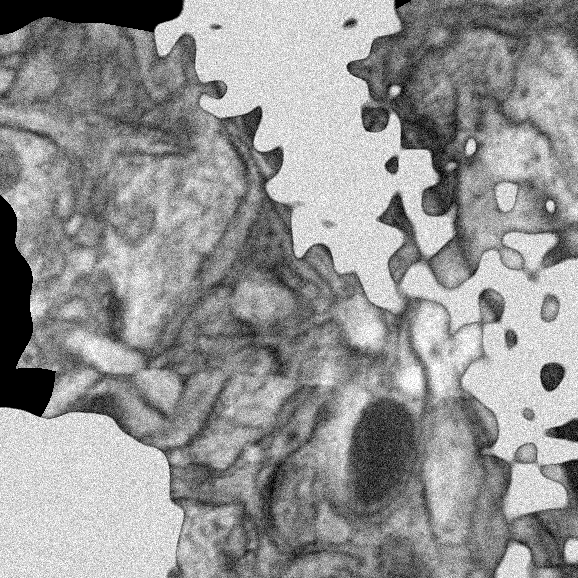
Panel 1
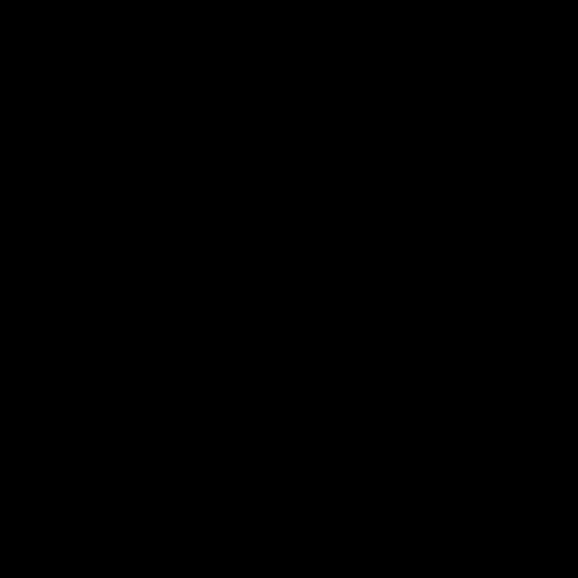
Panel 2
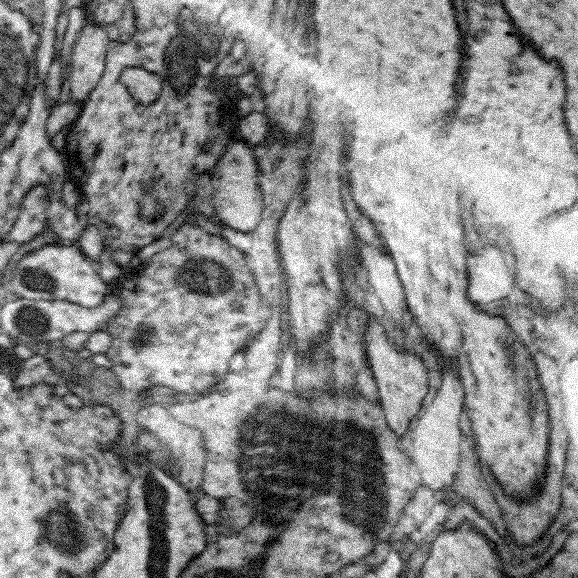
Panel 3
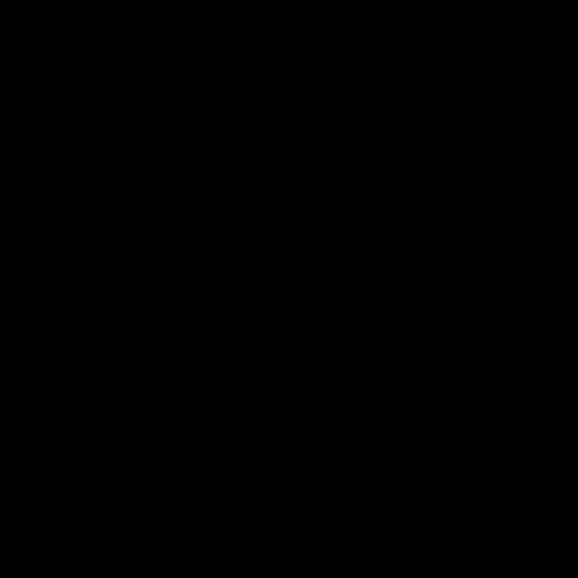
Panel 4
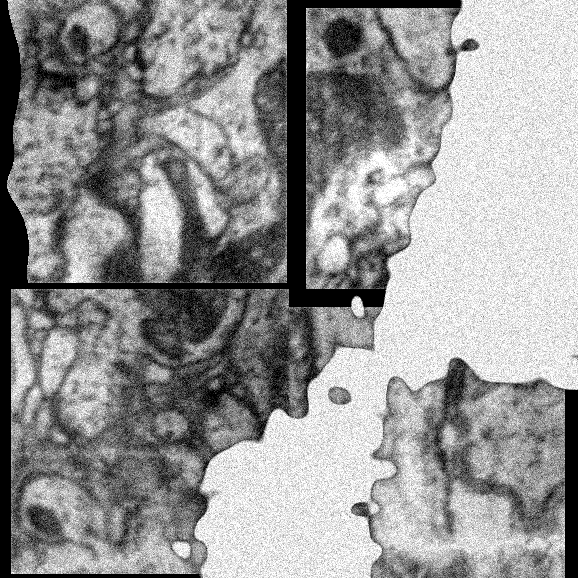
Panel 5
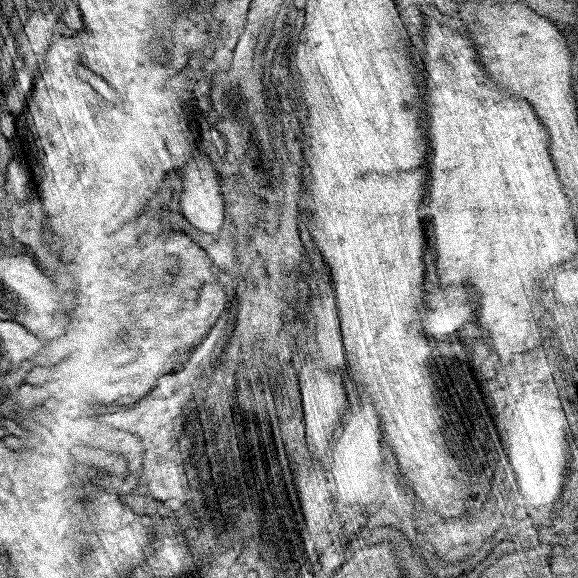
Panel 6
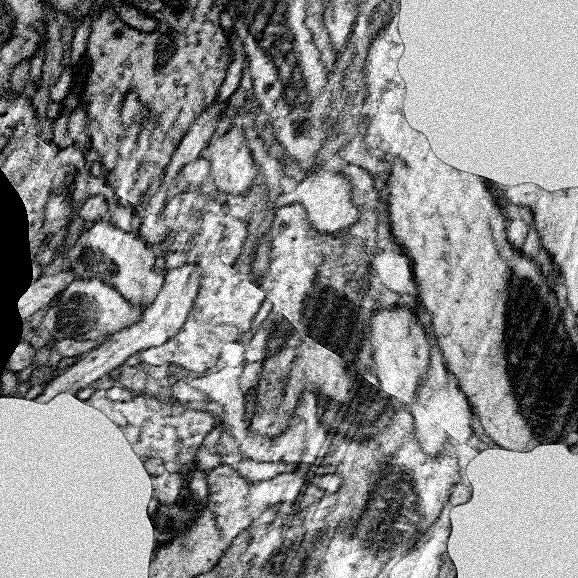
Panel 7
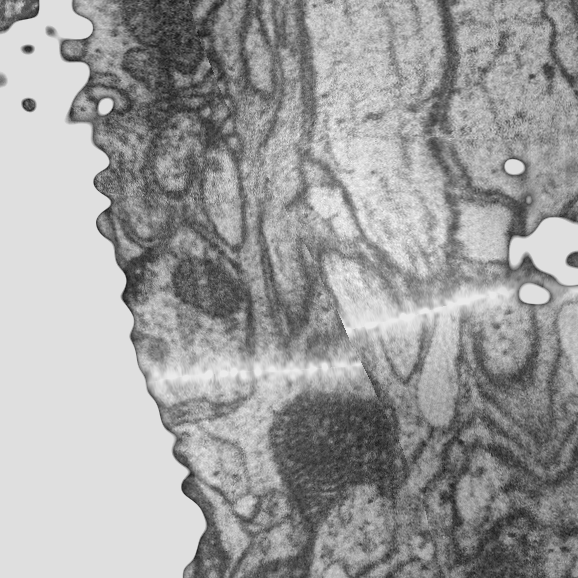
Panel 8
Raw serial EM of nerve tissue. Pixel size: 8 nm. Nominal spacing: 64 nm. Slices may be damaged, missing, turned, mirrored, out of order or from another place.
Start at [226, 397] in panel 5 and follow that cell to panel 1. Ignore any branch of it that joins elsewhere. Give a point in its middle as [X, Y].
[255, 297]

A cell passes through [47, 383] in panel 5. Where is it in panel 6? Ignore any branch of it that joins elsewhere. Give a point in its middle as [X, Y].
[42, 25]

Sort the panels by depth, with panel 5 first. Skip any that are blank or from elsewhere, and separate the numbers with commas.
5, 8, 3, 6, 7, 1

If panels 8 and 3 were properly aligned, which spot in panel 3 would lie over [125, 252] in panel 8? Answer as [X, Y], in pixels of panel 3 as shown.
[111, 260]

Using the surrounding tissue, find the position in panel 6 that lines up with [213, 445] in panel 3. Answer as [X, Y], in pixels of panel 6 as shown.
[152, 447]

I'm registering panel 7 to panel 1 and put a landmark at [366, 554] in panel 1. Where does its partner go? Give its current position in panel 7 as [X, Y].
[356, 477]

